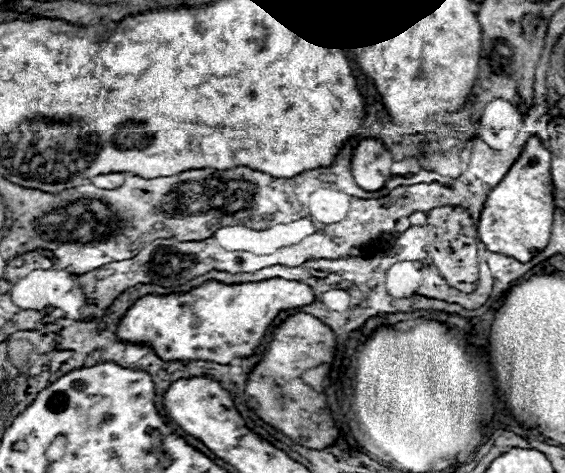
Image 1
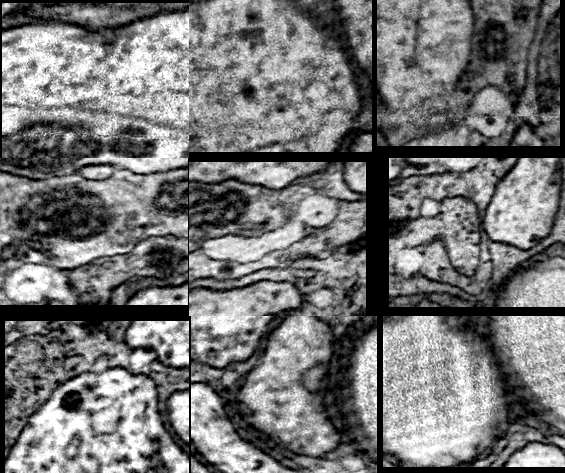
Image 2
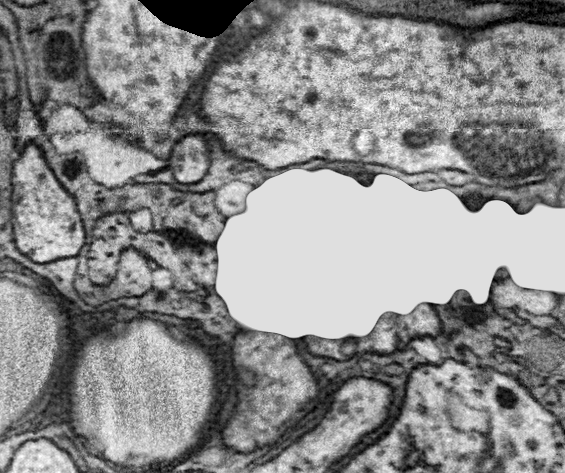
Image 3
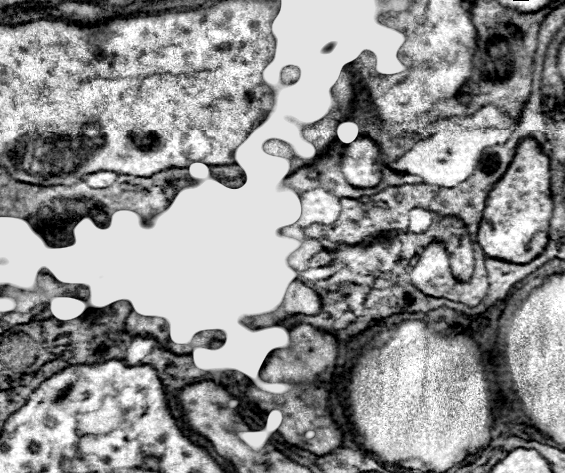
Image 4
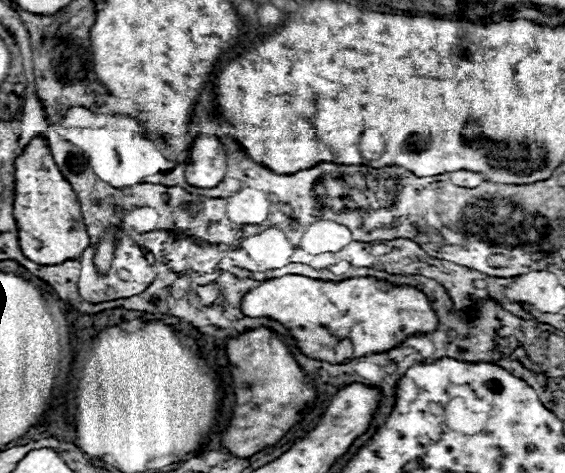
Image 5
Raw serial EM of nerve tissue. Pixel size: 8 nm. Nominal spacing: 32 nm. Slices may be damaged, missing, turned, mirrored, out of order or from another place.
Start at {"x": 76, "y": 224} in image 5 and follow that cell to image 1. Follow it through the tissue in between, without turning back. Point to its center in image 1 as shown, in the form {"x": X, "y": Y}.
{"x": 517, "y": 218}

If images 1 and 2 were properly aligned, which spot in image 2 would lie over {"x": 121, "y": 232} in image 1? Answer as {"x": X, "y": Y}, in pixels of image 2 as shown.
{"x": 113, "y": 226}

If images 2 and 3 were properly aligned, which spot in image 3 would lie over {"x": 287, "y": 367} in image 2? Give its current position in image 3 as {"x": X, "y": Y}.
{"x": 274, "y": 365}

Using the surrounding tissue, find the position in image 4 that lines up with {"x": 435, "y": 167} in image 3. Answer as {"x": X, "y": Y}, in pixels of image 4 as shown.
{"x": 123, "y": 170}

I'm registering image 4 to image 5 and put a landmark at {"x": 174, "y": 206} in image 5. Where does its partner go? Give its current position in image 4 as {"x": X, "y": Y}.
{"x": 390, "y": 206}

